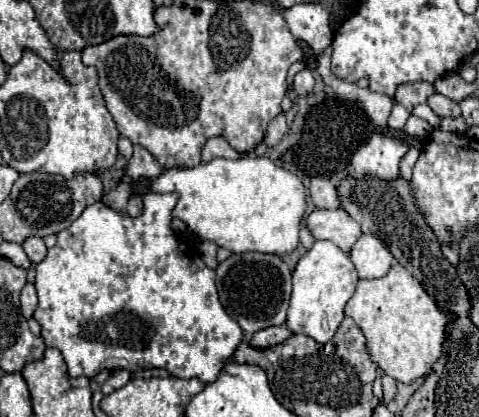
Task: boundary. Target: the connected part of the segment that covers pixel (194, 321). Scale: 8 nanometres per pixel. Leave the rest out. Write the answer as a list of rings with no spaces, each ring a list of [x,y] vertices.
[[[148,192],[148,194],[144,194],[142,200],[144,200],[144,210],[142,210],[140,216],[120,214],[120,212],[104,206],[102,202],[96,202],[92,206],[88,206],[80,214],[80,218],[70,224],[70,228],[58,232],[56,246],[50,248],[46,258],[36,266],[34,286],[38,290],[40,304],[34,312],[34,318],[42,326],[42,338],[44,338],[46,346],[58,348],[62,352],[62,356],[68,364],[68,374],[72,378],[78,378],[78,376],[94,378],[100,370],[120,370],[120,368],[124,368],[124,370],[130,370],[130,372],[138,372],[138,370],[146,370],[146,368],[164,368],[176,378],[200,378],[204,384],[212,384],[212,382],[216,382],[216,378],[220,376],[224,366],[234,360],[234,352],[242,344],[244,332],[240,330],[238,322],[234,322],[226,314],[226,310],[222,308],[222,304],[218,300],[218,292],[216,292],[216,284],[214,284],[216,272],[204,264],[204,260],[200,258],[198,251],[197,253],[190,252],[194,250],[181,238],[178,238],[174,228],[172,228],[172,210],[178,202],[176,194]]]

